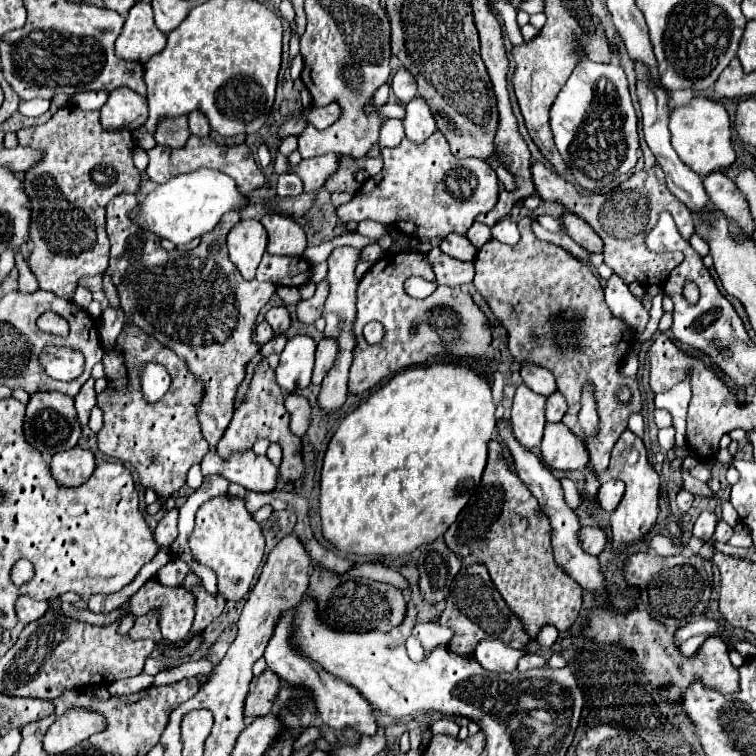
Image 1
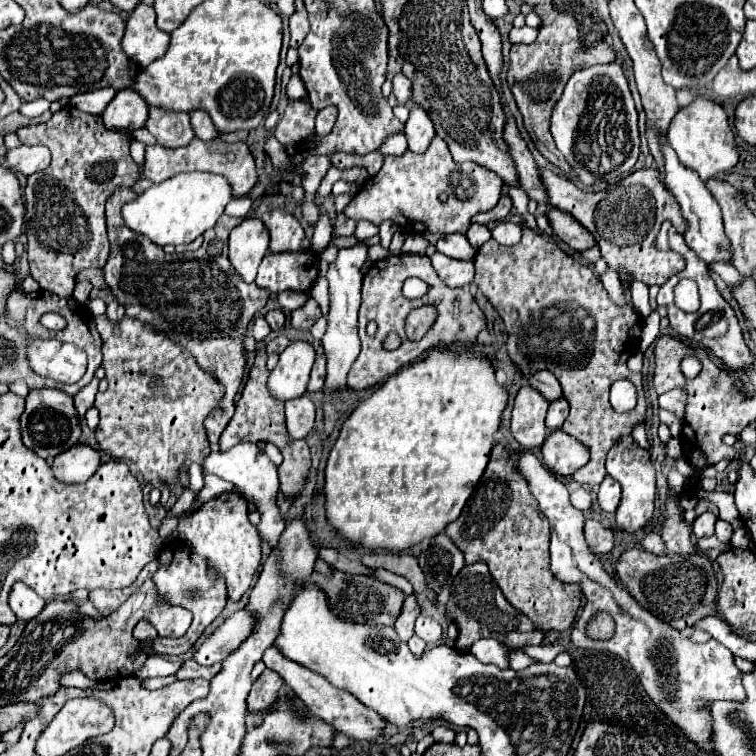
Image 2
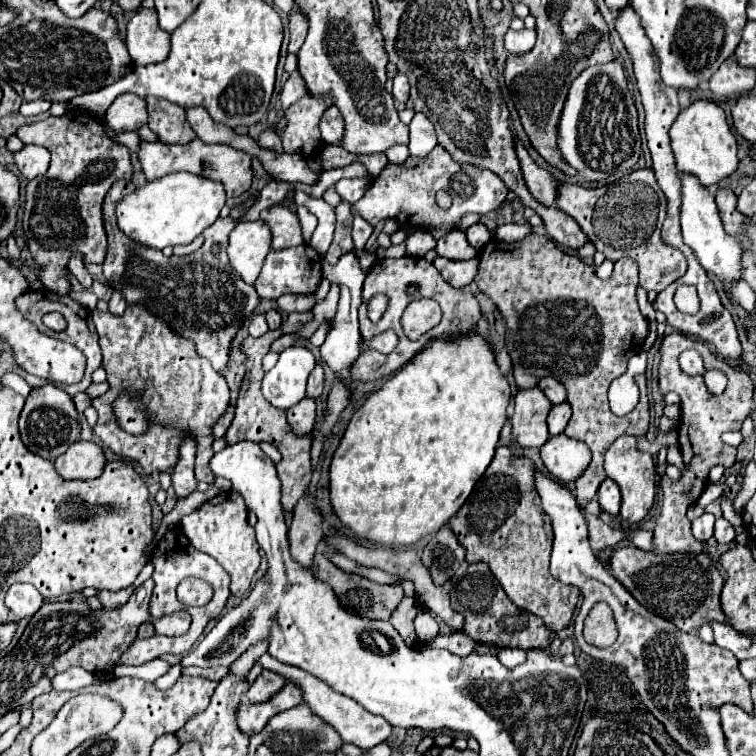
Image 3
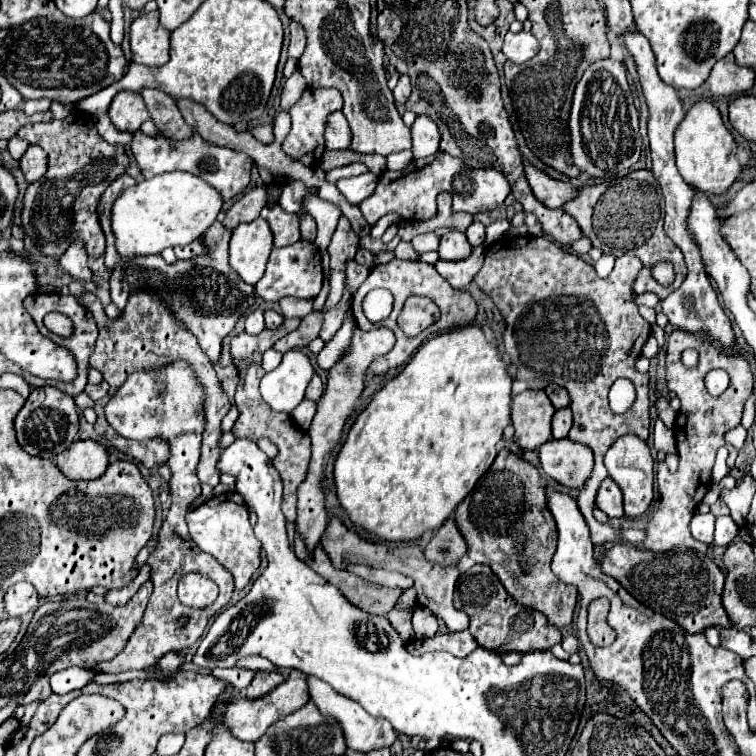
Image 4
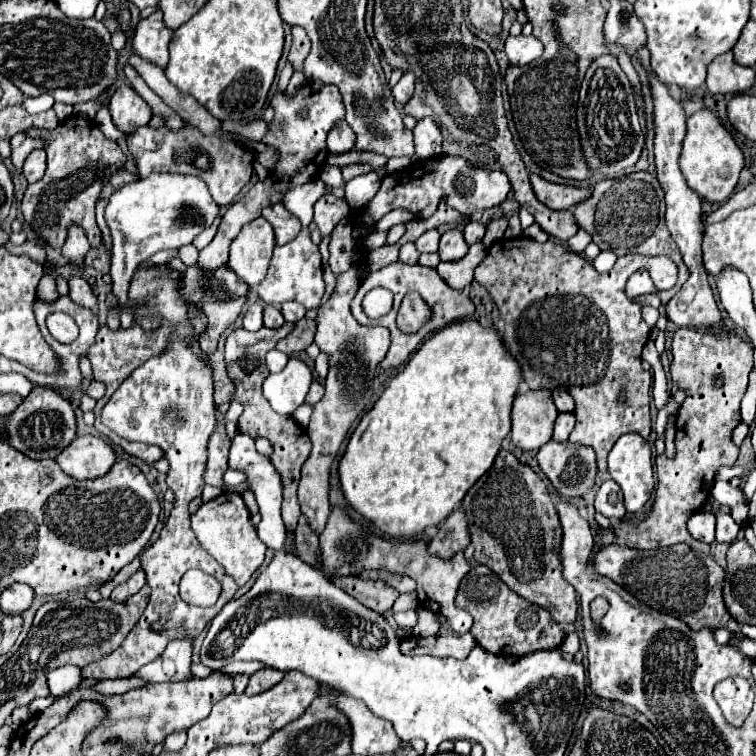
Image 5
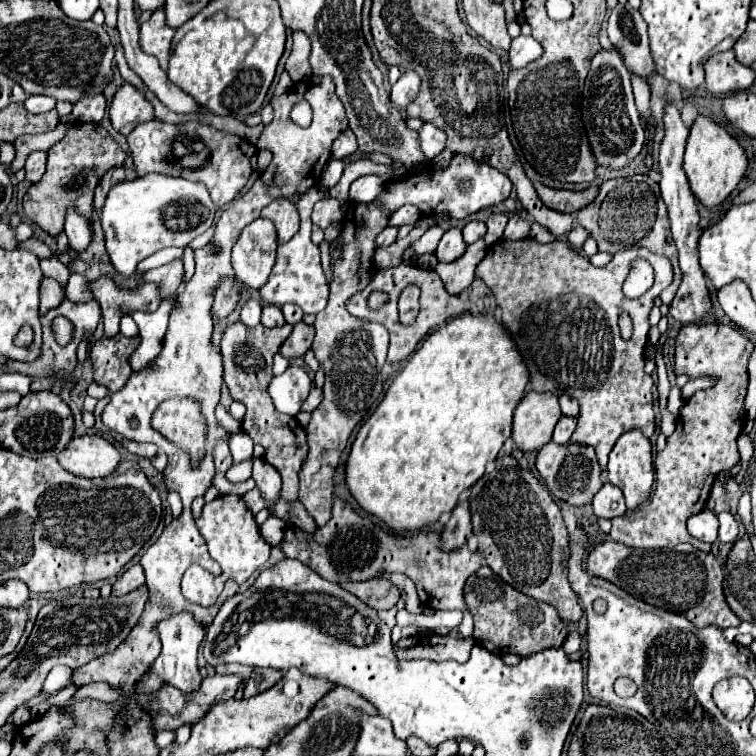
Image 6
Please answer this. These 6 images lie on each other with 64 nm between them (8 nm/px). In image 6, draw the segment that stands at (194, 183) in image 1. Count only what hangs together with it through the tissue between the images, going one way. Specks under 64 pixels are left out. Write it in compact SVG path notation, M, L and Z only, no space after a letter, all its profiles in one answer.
M148 174L114 186L102 208L102 228L114 270L128 278L136 272L138 262L150 254L168 246L188 246L196 236L212 226L214 214L216 206L202 182Z

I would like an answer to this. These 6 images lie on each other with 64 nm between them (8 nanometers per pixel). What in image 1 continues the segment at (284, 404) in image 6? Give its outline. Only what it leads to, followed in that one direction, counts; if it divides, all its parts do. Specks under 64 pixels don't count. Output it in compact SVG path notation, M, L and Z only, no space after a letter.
M306 334L288 338L276 368L276 382L284 392L300 392L310 384L314 370L314 350L316 342Z

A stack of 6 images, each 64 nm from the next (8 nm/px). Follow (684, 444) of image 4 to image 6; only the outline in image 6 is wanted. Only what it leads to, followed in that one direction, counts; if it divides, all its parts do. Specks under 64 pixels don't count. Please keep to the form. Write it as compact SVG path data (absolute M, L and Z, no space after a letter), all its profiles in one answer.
M686 324L680 328L676 336L676 354L674 354L674 374L686 374L690 380L708 376L714 378L716 384L706 390L694 392L686 406L680 410L676 418L676 432L668 438L668 444L662 452L656 454L654 458L654 470L656 470L656 488L650 498L650 504L642 506L636 512L630 512L622 518L612 520L612 530L610 538L616 542L622 542L630 548L642 548L642 550L652 550L652 548L672 548L680 542L690 542L694 548L702 552L710 552L710 546L692 538L686 530L686 520L700 510L706 508L706 502L712 492L712 484L722 470L730 470L738 462L738 448L736 448L736 438L740 434L740 428L744 424L744 410L742 410L742 400L746 396L746 386L748 386L748 360L754 350L754 343L745 337L738 329L724 324Z

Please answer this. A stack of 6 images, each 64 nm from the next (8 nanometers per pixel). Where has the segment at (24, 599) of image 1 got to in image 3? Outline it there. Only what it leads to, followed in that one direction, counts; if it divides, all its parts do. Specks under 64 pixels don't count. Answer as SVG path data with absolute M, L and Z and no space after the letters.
M12 584L6 594L6 606L16 620L34 616L42 604L44 598L40 596L40 592L36 592L32 584Z

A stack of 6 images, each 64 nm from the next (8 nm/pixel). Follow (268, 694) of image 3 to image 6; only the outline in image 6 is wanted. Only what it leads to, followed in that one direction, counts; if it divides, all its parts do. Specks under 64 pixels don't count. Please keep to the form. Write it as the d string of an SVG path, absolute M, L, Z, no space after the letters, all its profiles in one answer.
M256 668L252 672L252 676L248 678L248 682L246 682L244 698L256 696L256 694L272 688L280 678L282 678L282 672L280 670L274 670L274 668Z

